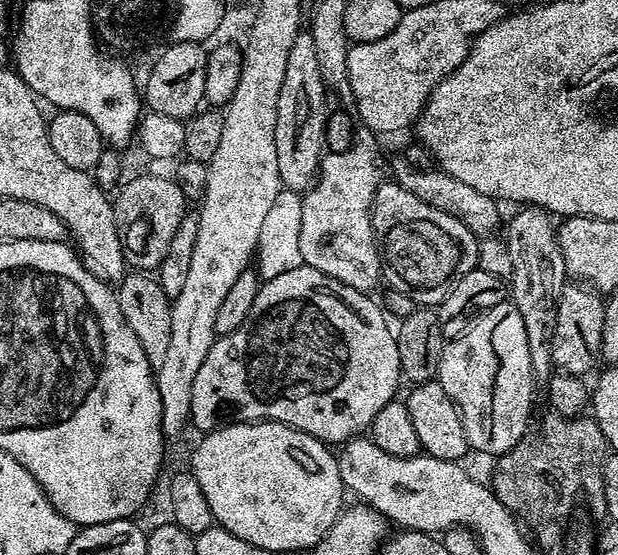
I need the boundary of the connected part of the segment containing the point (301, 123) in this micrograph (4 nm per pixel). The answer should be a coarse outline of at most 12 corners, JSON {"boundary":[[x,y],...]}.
{"boundary":[[310,33],[279,90],[275,155],[304,194],[327,151],[329,102]]}

